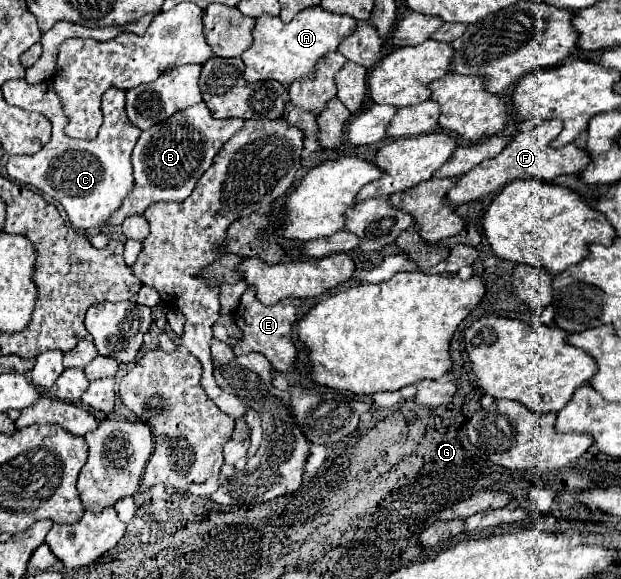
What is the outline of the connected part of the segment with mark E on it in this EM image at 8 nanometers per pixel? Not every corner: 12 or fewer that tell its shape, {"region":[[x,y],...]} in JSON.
{"region":[[247,287],[235,311],[233,353],[263,353],[277,371],[295,369],[291,299],[261,305]]}

